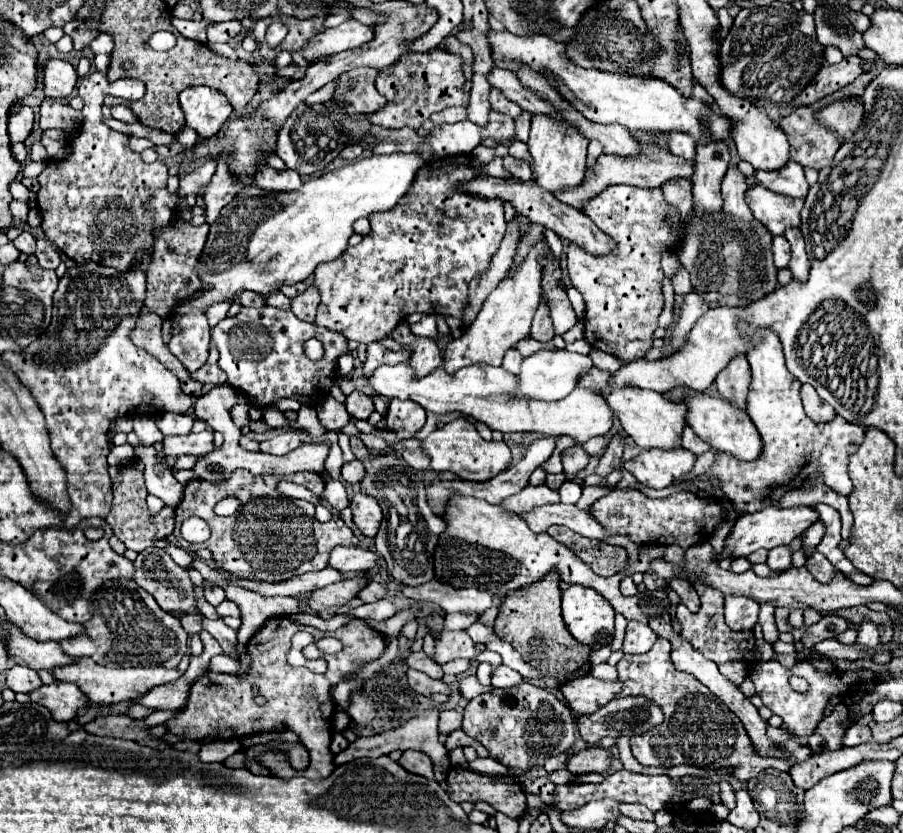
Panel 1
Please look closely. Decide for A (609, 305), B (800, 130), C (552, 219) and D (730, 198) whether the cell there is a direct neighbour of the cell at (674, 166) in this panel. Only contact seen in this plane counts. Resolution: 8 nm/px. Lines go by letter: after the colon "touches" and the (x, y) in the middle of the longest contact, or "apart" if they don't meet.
A: touches (617, 184)
B: apart
C: touches (566, 203)
D: apart

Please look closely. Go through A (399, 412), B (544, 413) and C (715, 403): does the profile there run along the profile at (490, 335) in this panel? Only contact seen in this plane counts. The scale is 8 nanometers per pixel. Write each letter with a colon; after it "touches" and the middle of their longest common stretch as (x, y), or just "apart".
A: apart
B: touches (468, 365)
C: apart

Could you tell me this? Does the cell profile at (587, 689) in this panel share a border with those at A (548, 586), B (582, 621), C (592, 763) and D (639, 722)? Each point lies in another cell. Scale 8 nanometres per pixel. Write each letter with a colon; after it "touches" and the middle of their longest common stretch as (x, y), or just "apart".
A: touches (574, 679)
B: apart
C: apart
D: touches (597, 709)

